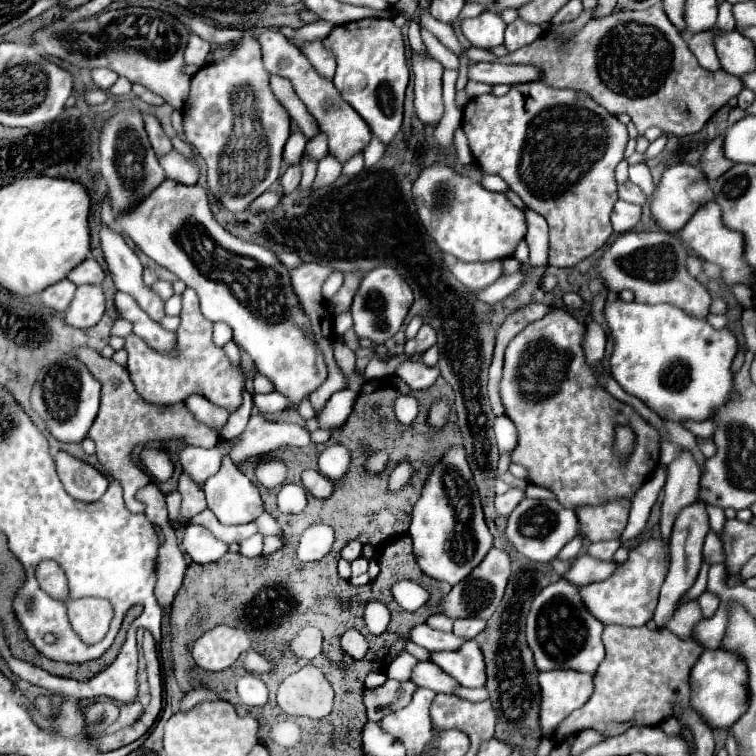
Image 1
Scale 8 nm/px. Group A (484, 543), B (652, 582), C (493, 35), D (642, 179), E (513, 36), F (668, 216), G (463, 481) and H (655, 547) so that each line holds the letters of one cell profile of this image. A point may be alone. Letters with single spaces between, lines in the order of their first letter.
A G
B H
C
D
E
F

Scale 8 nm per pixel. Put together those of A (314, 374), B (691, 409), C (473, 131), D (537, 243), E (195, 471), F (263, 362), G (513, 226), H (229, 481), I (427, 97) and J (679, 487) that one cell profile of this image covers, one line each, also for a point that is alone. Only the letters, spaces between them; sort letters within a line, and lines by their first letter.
A F
B
C
D
E
G
H
I
J

